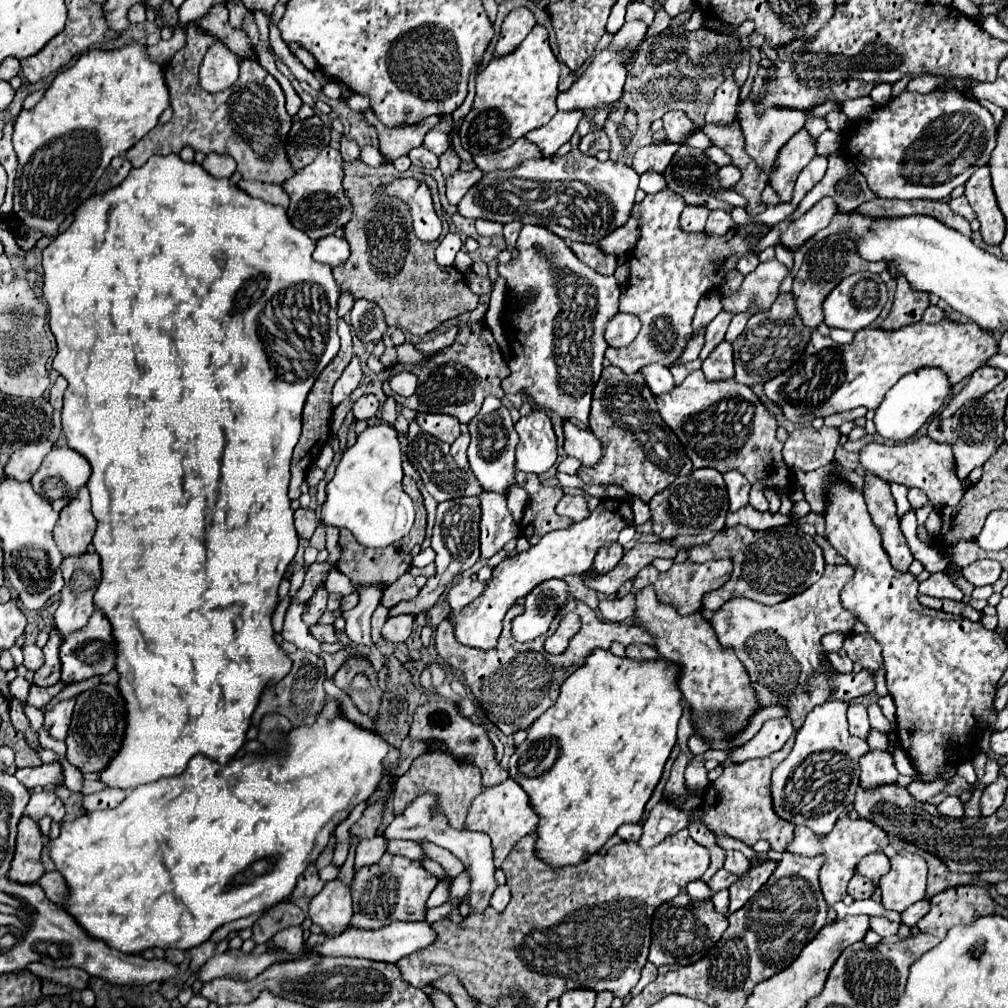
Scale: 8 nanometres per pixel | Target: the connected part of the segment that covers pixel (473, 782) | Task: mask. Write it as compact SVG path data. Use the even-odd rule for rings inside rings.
M431 750L431 752L417 756L413 760L411 768L403 776L395 778L395 782L393 782L393 814L399 816L417 796L433 794L433 796L437 796L437 804L441 804L441 812L445 812L449 826L465 828L465 820L467 820L467 812L471 808L471 802L479 796L481 790L483 790L481 772L475 764L463 762L461 758L457 758L449 752Z

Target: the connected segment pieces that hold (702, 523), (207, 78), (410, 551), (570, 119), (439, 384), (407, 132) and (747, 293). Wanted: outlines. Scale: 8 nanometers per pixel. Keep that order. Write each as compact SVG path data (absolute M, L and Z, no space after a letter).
M699 468L693 470L689 476L677 476L677 480L669 484L669 488L653 496L649 508L651 508L653 532L661 540L673 540L677 536L693 536L705 530L723 530L725 516L729 510L723 474L717 472L715 468Z
M213 44L201 62L199 84L207 92L223 92L237 80L237 74L237 56L223 44Z
M405 476L403 478L403 488L409 490L409 496L413 498L413 504L415 504L415 510L417 510L417 518L415 518L415 524L411 528L411 532L401 538L397 544L391 544L387 548L365 548L361 544L357 544L355 536L349 532L349 530L341 530L339 532L339 546L341 546L341 560L337 562L337 570L343 572L355 586L369 586L369 584L379 584L379 586L389 586L393 584L401 574L407 572L407 568L411 566L411 560L413 556L419 554L421 550L421 542L425 538L425 524L427 524L427 518L425 518L425 508L423 508L423 498L413 482L413 478Z
M577 110L567 112L563 116L559 116L559 112L557 112L549 124L529 132L525 138L531 140L533 144L537 144L545 158L551 158L565 142L571 140L581 118L583 118L583 112L577 112Z
M467 322L459 326L457 340L443 350L437 358L431 360L431 368L419 370L419 390L413 398L403 398L389 390L391 386L385 384L385 392L393 394L397 404L415 408L419 412L435 412L435 414L451 414L459 418L459 422L467 424L471 418L477 416L481 410L483 398L495 394L497 398L503 398L501 380L509 376L507 362L503 360L501 348L497 346L493 334L483 322Z
M429 116L413 126L405 128L385 128L379 120L375 120L377 132L379 132L379 150L385 154L389 160L395 160L403 154L407 154L411 148L417 148L423 144L423 138L429 130L433 130L443 116Z
M779 260L761 262L751 274L745 276L745 284L741 286L741 292L737 296L723 298L723 308L733 310L733 314L743 312L749 306L755 306L753 312L769 308L777 298L781 282L787 278L787 274L789 268Z

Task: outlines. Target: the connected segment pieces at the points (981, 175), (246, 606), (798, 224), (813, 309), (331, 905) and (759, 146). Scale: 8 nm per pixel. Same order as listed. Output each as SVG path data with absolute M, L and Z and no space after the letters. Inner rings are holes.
M981 166L965 184L965 198L981 222L981 234L987 244L999 244L1005 236L1005 218L995 202L989 168Z
M169 154L169 156L151 156L147 160L145 166L141 168L133 168L129 172L129 176L115 188L109 188L107 192L103 194L93 194L89 200L85 200L85 204L81 204L81 208L77 208L75 212L75 218L71 222L71 226L61 232L57 238L53 238L53 242L43 250L43 300L49 304L49 328L57 340L57 356L53 360L53 370L57 370L61 376L67 378L69 386L65 390L65 402L63 402L63 414L61 414L61 420L63 420L63 432L67 436L67 442L69 442L69 448L73 448L75 452L83 454L93 472L91 472L91 478L87 482L87 488L91 492L91 502L93 502L93 514L97 516L99 524L97 524L97 530L95 530L95 536L93 536L93 546L97 550L97 554L101 556L101 568L103 568L103 578L101 578L101 584L99 584L99 590L95 592L95 606L109 618L111 626L113 626L113 636L117 640L117 664L115 664L115 670L119 672L121 680L119 680L119 690L125 698L125 708L127 708L127 728L125 728L125 738L123 738L123 746L121 746L121 752L109 762L109 766L101 772L101 780L111 786L111 788L135 788L135 786L141 786L141 784L147 784L147 782L155 782L159 778L165 778L165 776L177 776L185 770L187 762L191 760L193 754L201 752L205 756L209 756L211 760L217 760L219 764L227 764L235 752L243 746L245 742L245 732L249 728L249 722L251 722L251 714L259 702L259 696L265 688L267 682L271 680L281 680L289 670L291 670L291 660L281 652L279 644L275 644L273 640L273 626L271 626L271 612L273 612L273 606L277 604L277 588L285 576L285 570L287 566L291 564L295 552L297 552L297 532L295 532L295 526L293 526L293 510L289 508L289 496L287 496L287 486L289 486L289 462L291 462L291 454L293 454L293 448L299 440L299 434L301 434L301 412L303 412L303 404L305 404L305 398L313 386L313 382L317 380L317 376L323 372L323 368L335 358L337 350L339 350L339 336L337 336L337 298L339 298L339 288L333 280L333 274L331 274L331 266L327 264L319 264L311 258L315 250L315 242L305 236L305 232L297 230L289 220L287 220L287 212L281 208L281 206L271 206L271 204L265 204L257 198L251 198L245 190L237 188L235 184L229 182L229 178L213 178L201 164L195 164L195 162L183 162L177 154ZM259 276L265 278L265 282L257 280ZM301 282L309 282L309 284L317 284L321 286L323 290L323 316L321 316L321 338L311 338L309 336L309 346L319 346L319 358L313 354L313 360L307 356L303 356L303 380L295 382L295 384L289 384L285 380L279 380L273 370L269 368L269 362L267 362L267 356L265 356L265 350L263 350L263 344L257 336L257 318L259 318L259 312L265 308L267 300L271 300L277 292L281 290L287 290L295 284L301 284Z
M831 196L821 198L811 210L807 210L801 218L797 218L787 232L783 232L781 236L781 244L787 246L789 250L797 250L799 246L803 246L813 234L817 234L819 230L823 230L825 226L829 226L829 220L833 218L833 214L837 214L837 204Z
M837 232L837 236L827 236L825 240L819 240L813 244L813 248L809 248L799 272L795 274L793 280L793 294L797 298L797 312L803 318L803 324L809 328L815 328L821 320L823 320L823 310L821 304L825 300L825 296L841 282L841 278L847 278L855 272L863 272L863 270L871 270L881 274L883 270L887 270L885 262L867 262L861 260L861 256L857 256L857 242L851 240L851 236L845 236L845 232Z
M339 878L325 882L325 888L309 902L309 916L327 936L337 936L347 930L353 918L351 884Z
M755 76L751 94L745 100L739 100L737 118L739 118L739 124L741 124L741 132L745 136L747 154L755 160L755 164L761 168L761 172L769 178L773 174L773 168L775 168L777 152L781 152L781 144L787 144L789 136L795 136L805 126L807 114L803 110L797 110L797 108L765 108L759 114L757 108L759 108L759 96L761 96L763 86L765 86L763 78Z

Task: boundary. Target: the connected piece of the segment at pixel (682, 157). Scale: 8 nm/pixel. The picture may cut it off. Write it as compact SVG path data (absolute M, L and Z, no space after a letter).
M681 144L665 170L665 180L667 186L681 194L687 204L705 204L719 186L715 172L717 166L701 150Z

